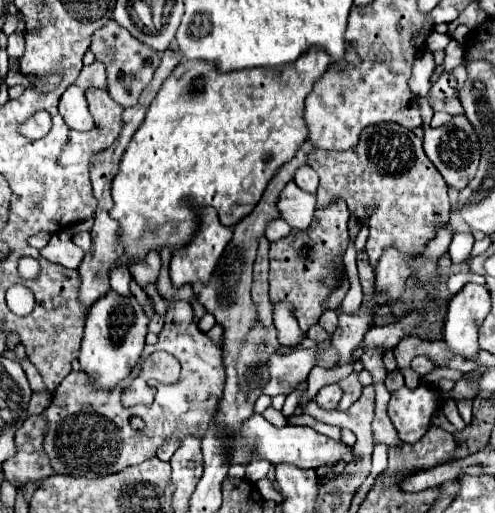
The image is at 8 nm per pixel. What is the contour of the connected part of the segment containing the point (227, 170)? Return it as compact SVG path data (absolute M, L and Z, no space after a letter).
M320 49L304 53L304 57L284 65L284 69L216 73L216 65L208 65L208 61L178 63L148 107L146 119L132 137L112 183L114 207L110 217L120 223L120 243L124 245L124 257L120 261L128 265L130 257L142 259L150 249L160 251L162 245L168 245L174 251L186 245L198 227L198 207L220 207L224 225L234 225L246 217L260 201L268 181L308 139L304 99L326 67L328 53L320 53Z

